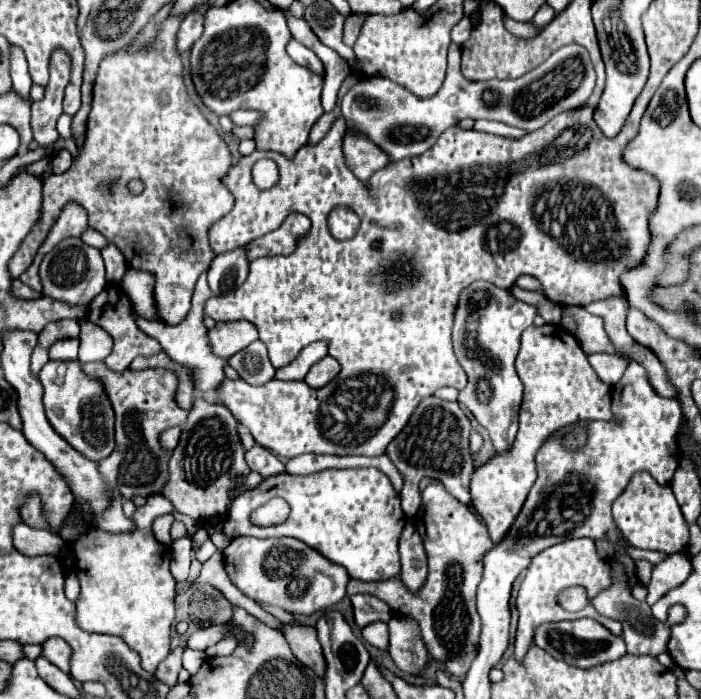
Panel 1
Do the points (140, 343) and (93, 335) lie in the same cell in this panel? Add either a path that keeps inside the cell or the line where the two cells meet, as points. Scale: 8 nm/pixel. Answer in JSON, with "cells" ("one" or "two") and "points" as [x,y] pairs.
{"cells":"two","points":[[88,319],[103,328],[103,330],[106,330],[113,337],[114,346],[112,354],[109,354],[104,361]]}

